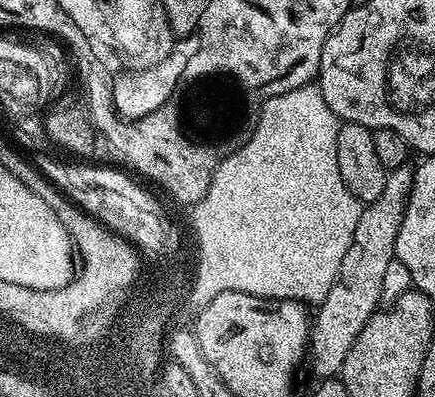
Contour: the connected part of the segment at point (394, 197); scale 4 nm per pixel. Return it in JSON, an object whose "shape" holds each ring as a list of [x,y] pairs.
{"shape":[[[410,165],[388,170],[381,196],[363,206],[357,232],[353,232],[353,244],[349,244],[337,280],[333,288],[329,288],[327,299],[318,303],[319,316],[317,314],[313,320],[311,354],[315,356],[315,370],[319,376],[335,376],[342,371],[345,356],[349,356],[349,348],[353,348],[357,336],[361,336],[361,328],[365,328],[367,321],[380,309],[383,285],[387,282],[391,262],[393,266],[396,261],[397,232],[401,232],[401,220],[414,182],[415,171]]]}

